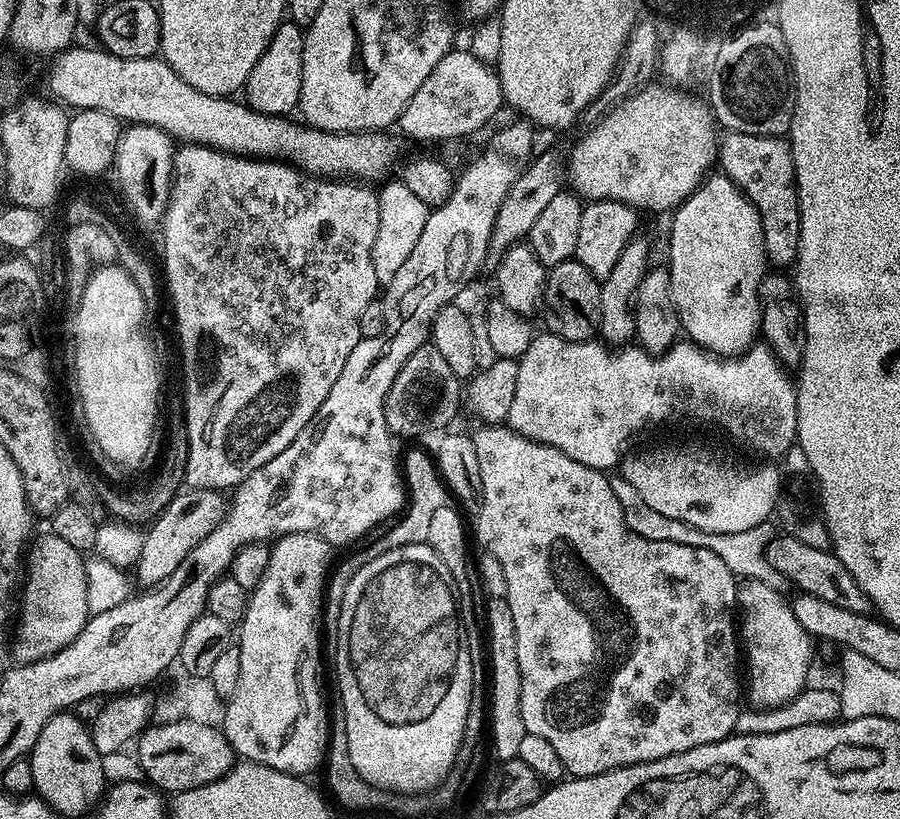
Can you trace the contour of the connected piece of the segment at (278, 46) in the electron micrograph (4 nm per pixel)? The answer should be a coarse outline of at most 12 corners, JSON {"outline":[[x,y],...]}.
{"outline":[[282,22],[242,89],[271,116],[299,109],[305,29]]}

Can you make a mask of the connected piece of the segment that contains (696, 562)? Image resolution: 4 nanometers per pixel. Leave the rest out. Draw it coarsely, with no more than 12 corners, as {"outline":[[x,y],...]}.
{"outline":[[472,441],[522,722],[569,777],[718,742],[738,578]]}

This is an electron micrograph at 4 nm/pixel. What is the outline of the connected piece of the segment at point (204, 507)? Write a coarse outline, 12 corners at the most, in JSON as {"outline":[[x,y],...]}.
{"outline":[[181,490],[143,533],[134,575],[157,586],[214,530],[225,497]]}

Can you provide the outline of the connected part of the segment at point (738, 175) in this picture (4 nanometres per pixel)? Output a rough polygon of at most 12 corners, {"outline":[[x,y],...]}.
{"outline":[[728,132],[718,168],[762,222],[764,255],[800,249],[791,139]]}

